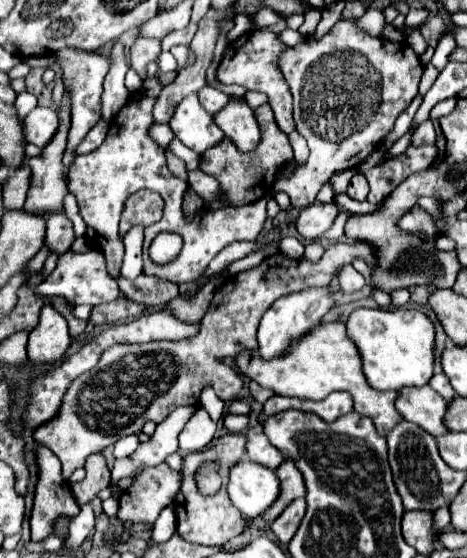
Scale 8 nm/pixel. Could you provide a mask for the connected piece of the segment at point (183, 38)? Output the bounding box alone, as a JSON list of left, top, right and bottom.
[162,22,196,50]

